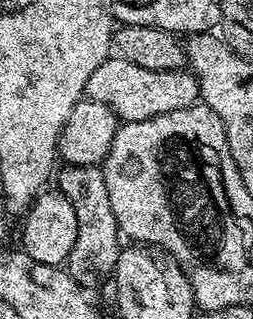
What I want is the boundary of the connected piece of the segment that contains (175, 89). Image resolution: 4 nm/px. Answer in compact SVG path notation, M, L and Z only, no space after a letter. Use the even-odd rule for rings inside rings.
M108 56L97 68L97 72L89 76L85 94L90 101L105 104L123 122L149 120L177 108L194 106L200 101L199 80L194 73L186 69L173 72L150 71L120 56Z

